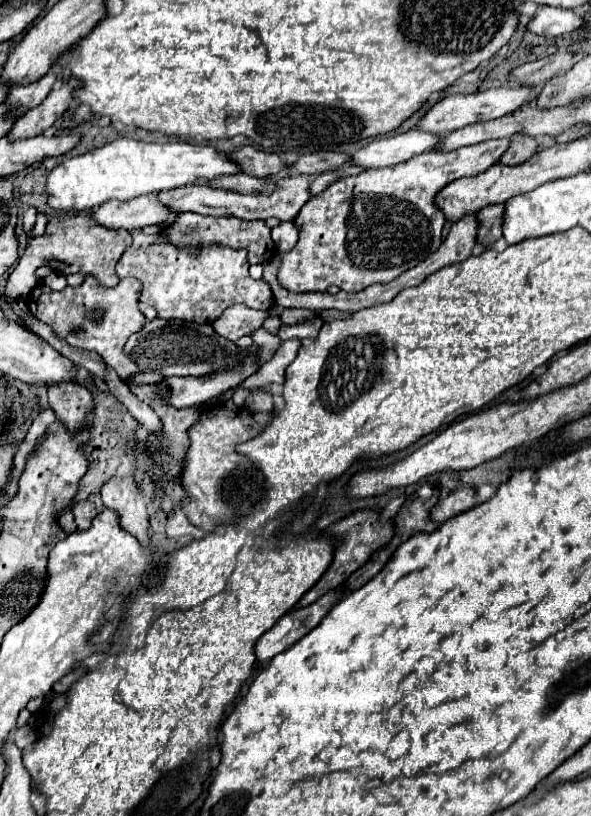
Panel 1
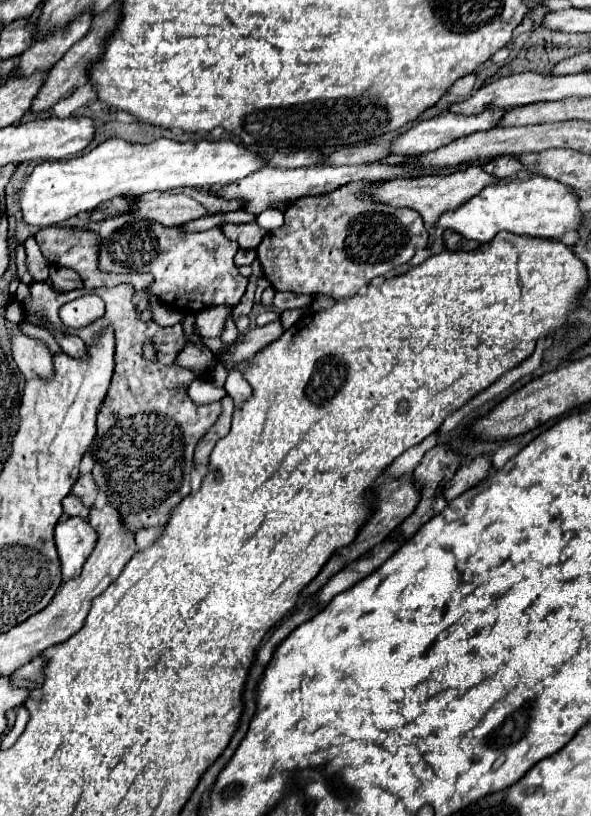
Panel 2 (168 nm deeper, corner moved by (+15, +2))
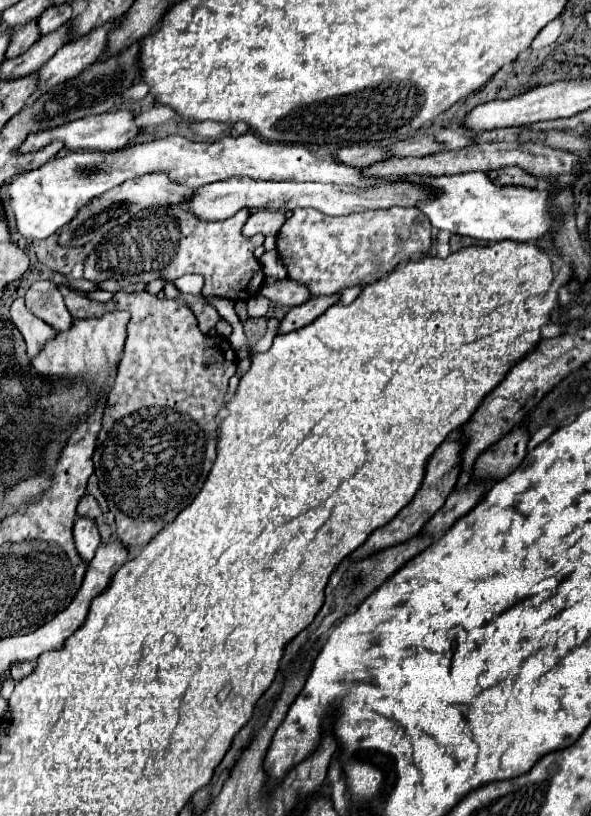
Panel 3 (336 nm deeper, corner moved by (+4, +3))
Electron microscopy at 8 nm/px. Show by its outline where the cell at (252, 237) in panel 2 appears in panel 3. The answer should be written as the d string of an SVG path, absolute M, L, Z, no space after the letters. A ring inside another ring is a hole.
M257 210L249 216L247 224L243 226L243 234L245 236L255 236L255 234L277 234L279 228L285 222L285 214L283 212L273 212L273 210Z

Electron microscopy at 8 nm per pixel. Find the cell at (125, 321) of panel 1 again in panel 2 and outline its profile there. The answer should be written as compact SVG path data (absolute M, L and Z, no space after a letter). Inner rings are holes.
M32 283L28 311L42 311L44 319L56 329L74 333L87 344L98 341L103 328L110 324L114 327L116 369L110 391L98 413L98 433L92 443L92 475L96 487L106 493L108 503L112 507L118 507L126 531L136 533L146 527L162 527L166 525L172 509L186 495L190 495L196 443L216 423L222 413L222 405L196 405L188 397L188 387L194 379L198 379L198 375L192 369L180 367L176 363L178 353L186 347L182 323L160 327L154 321L142 321L136 305L132 303L132 285L118 285L112 289L102 287L90 293L102 297L106 311L104 317L84 329L70 329L62 325L58 311L64 303L78 299L78 295L86 295L86 289L56 293L48 283ZM148 341L156 347L156 361L144 359L142 355ZM138 413L150 413L150 417L136 417Z

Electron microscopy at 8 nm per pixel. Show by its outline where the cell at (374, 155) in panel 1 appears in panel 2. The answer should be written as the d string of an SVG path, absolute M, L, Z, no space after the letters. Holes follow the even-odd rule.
M486 109L486 111L478 113L478 115L456 115L456 113L446 111L446 113L442 113L442 115L434 117L434 119L420 121L420 123L418 123L416 127L412 127L408 133L400 135L398 139L394 139L392 145L390 145L390 149L392 149L394 155L408 155L408 153L426 153L426 151L436 151L438 147L444 147L444 145L448 145L448 143L460 139L460 137L472 135L472 133L476 133L476 131L488 131L488 129L496 127L496 125L500 123L502 115L504 115L502 109L500 109L500 111L498 111L498 109L492 109L492 111Z

